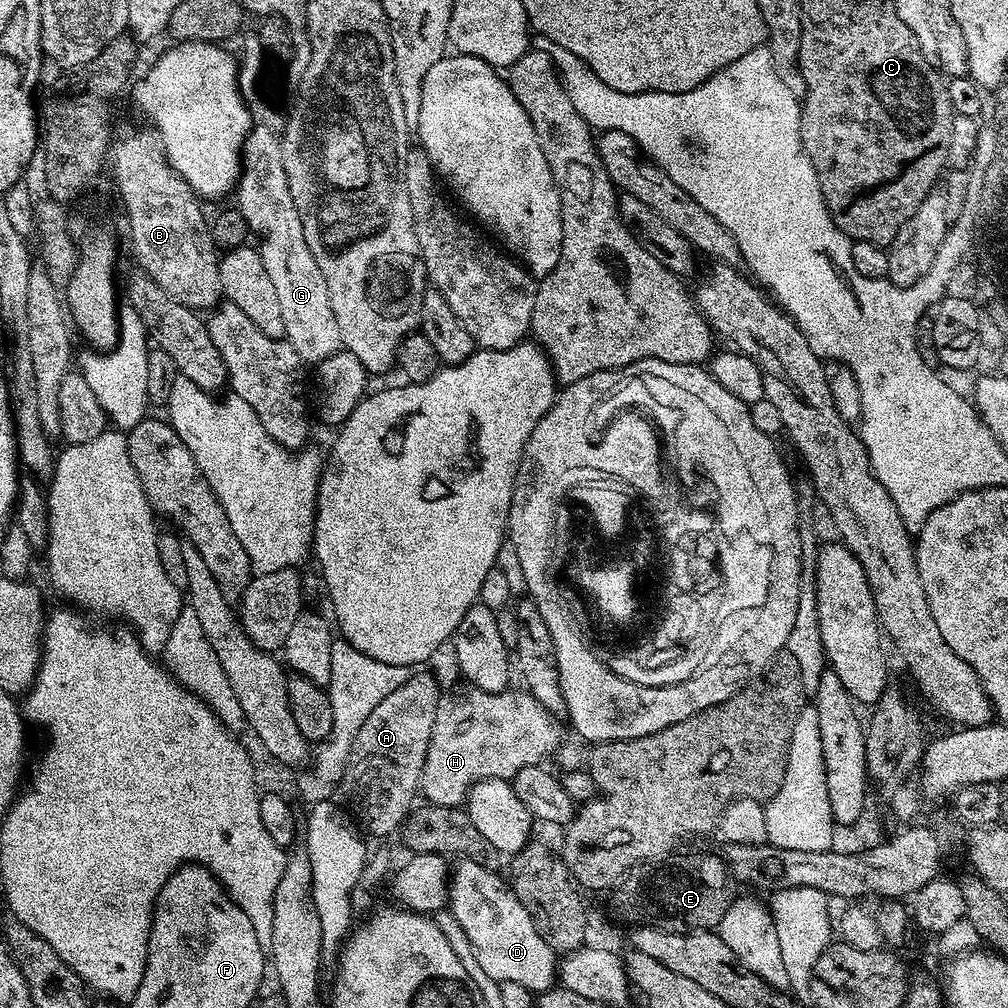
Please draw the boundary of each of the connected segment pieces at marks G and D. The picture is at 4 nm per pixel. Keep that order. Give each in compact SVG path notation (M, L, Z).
M257 123L248 133L235 196L235 203L246 218L251 235L260 239L258 251L266 266L266 274L270 274L270 282L278 293L284 336L305 365L315 366L341 351L338 322L334 319L334 310L330 310L326 278L322 278L322 270L318 270L318 262L314 262L314 254L310 254L310 246L306 246L302 218L290 194L290 182L286 182L282 146L273 125Z
M461 859L451 869L447 907L469 940L479 966L494 981L518 982L532 994L545 992L558 980L558 954L538 934L526 906L518 902L499 871Z

